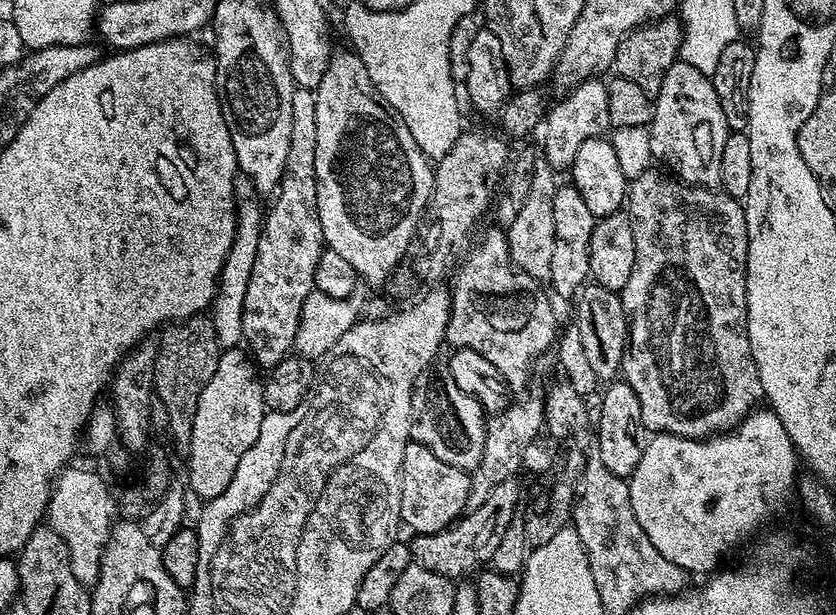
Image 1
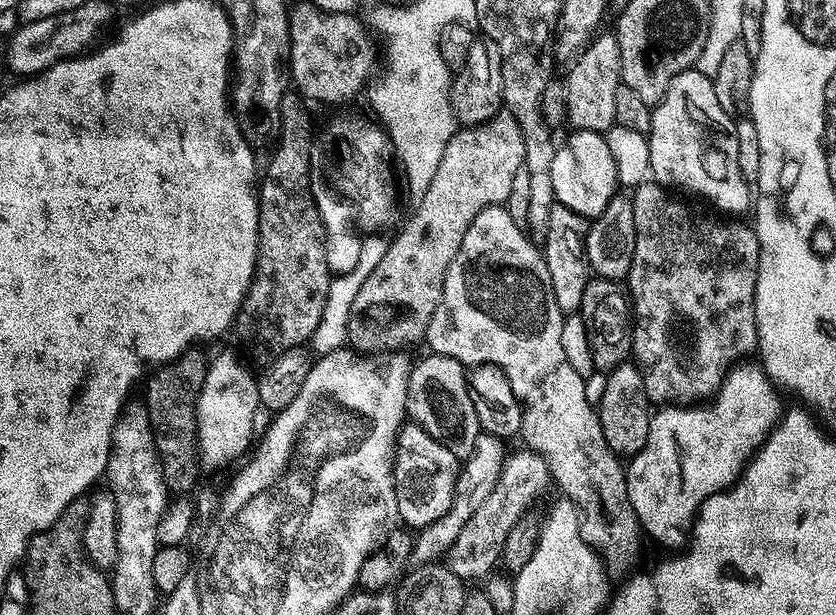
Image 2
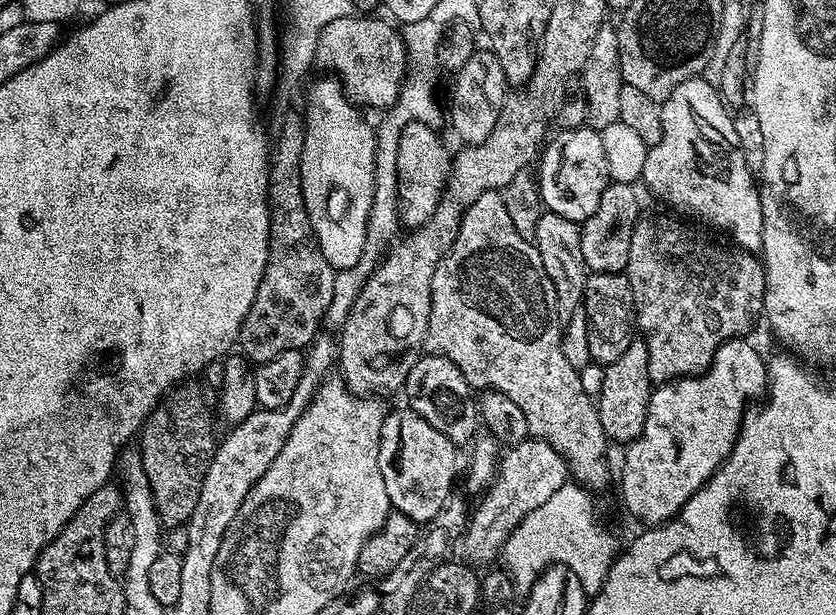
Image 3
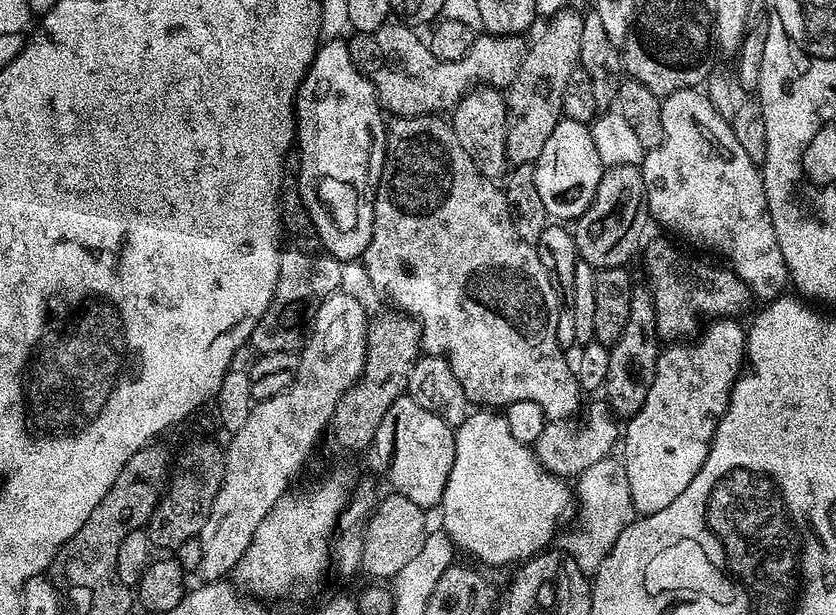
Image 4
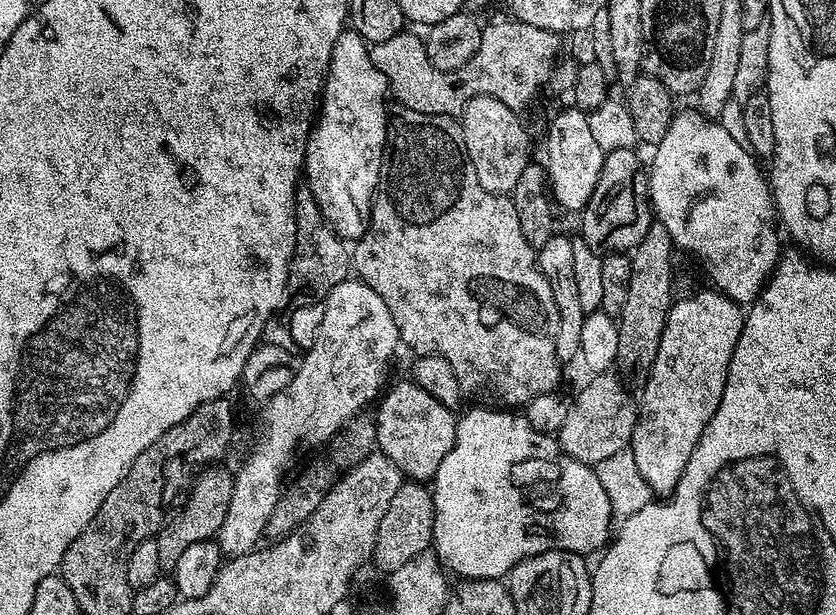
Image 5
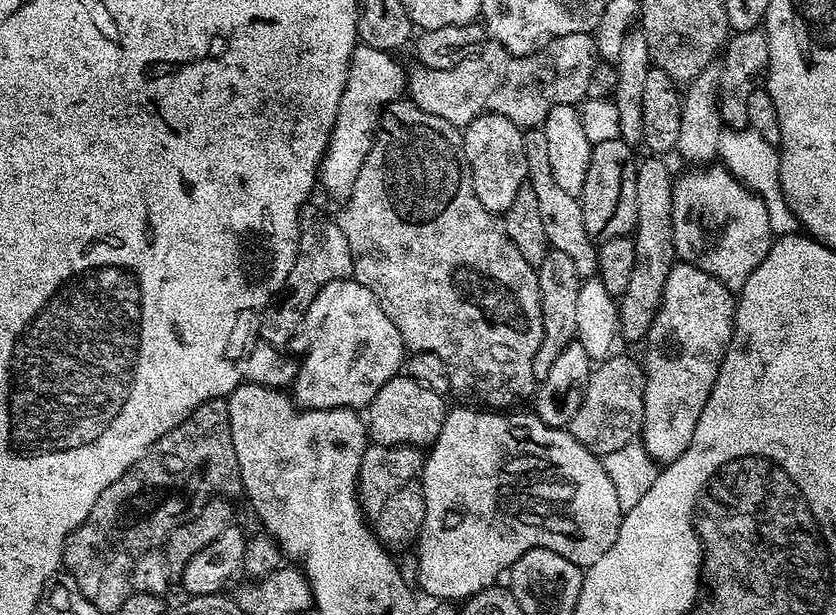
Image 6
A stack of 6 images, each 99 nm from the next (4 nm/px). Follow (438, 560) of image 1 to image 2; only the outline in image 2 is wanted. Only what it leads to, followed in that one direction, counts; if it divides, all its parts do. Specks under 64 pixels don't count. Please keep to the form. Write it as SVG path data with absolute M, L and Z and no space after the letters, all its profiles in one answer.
M531 450L516 452L507 457L502 468L502 474L498 478L498 486L494 486L494 494L482 502L482 507L466 522L462 534L458 534L458 542L450 546L446 557L446 567L460 580L471 582L483 581L485 577L501 563L503 547L506 546L506 538L515 524L531 509L532 503L547 490L550 485L550 473L548 464Z

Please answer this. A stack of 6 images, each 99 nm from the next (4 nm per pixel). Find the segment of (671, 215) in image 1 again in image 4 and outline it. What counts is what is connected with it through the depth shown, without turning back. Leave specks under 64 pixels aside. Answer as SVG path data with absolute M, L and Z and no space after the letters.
M649 239L643 247L644 264L646 272L650 276L648 282L649 291L652 293L652 301L654 302L654 310L656 311L656 325L660 331L661 337L668 342L676 342L681 338L688 338L697 331L696 320L700 320L703 316L707 318L736 318L748 308L748 303L753 303L754 297L752 291L746 286L746 282L742 282L742 278L738 278L738 274L734 274L731 268L716 264L707 264L704 260L695 260L692 256L687 256L684 252L679 252L674 245L668 240L652 240Z

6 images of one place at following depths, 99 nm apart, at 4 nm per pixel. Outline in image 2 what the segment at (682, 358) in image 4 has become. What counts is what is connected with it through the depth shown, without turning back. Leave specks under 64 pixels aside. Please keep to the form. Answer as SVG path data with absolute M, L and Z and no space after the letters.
M744 362L739 366L733 367L728 375L725 376L723 384L720 385L719 392L714 396L714 403L716 402L716 405L713 408L704 408L708 406L664 406L656 410L658 412L653 411L651 413L650 434L646 434L646 446L642 446L640 453L627 461L628 497L630 498L630 506L634 506L634 514L638 518L641 529L649 537L652 535L658 543L665 544L668 548L676 548L672 550L683 549L689 543L690 529L693 527L696 513L703 506L705 498L713 496L716 492L723 492L725 488L731 488L733 484L737 483L756 449L762 447L764 441L771 435L776 425L780 423L782 415L782 407L780 408L781 393L778 391L776 385L772 383L770 377L765 374L763 367L759 363L748 363L752 362Z

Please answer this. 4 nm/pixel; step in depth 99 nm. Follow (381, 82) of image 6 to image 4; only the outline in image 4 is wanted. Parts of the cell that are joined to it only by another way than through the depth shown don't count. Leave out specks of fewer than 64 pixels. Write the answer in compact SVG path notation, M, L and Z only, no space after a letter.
M328 38L316 49L316 56L312 65L308 67L308 74L300 81L300 87L296 90L296 140L298 141L298 152L300 148L300 173L296 176L295 187L300 193L300 200L304 208L310 214L314 226L318 230L318 238L322 238L322 246L335 260L347 262L347 260L359 261L364 255L366 246L372 237L372 223L374 222L374 202L376 201L376 190L380 187L382 170L384 169L384 151L388 145L388 133L386 131L386 120L382 115L380 99L376 96L376 88L358 70L354 58L350 54L347 43L340 38Z

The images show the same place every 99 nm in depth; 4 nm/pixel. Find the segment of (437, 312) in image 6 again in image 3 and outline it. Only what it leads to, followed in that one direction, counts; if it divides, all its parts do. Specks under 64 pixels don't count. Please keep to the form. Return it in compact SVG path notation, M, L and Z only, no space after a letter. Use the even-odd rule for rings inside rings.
M407 124L400 132L398 142L398 158L400 167L398 169L401 178L400 186L400 222L405 229L419 228L424 221L429 220L434 210L440 205L440 197L444 195L448 187L448 175L452 172L453 153L448 153L446 145L440 141L437 129L431 124ZM499 191L487 192L465 208L460 218L460 233L434 270L428 340L439 355L462 370L472 389L501 392L518 402L526 414L529 437L554 446L567 462L573 481L589 490L604 488L608 484L608 464L604 455L610 449L610 441L602 430L596 400L582 390L578 369L570 366L566 354L562 354L562 322L556 313L554 282L550 282L546 266L542 266L535 243L514 230L503 200Z

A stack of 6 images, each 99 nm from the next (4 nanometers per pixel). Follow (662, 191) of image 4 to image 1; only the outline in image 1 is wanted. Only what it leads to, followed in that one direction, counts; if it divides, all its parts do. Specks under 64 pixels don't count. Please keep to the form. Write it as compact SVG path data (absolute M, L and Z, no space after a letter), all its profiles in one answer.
M677 59L666 70L662 86L654 98L654 111L650 125L650 146L653 157L669 160L671 171L685 184L715 189L722 178L722 150L730 131L726 114L722 112L719 96L711 79L686 61Z

